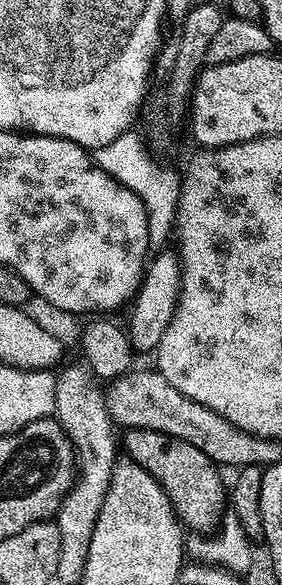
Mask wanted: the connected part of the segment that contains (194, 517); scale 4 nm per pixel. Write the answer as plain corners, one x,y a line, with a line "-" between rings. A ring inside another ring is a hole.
127,429
124,436
125,456
144,467
144,471
148,471
148,475
160,483
179,522
187,530
206,535
219,528
222,516
228,509
228,489
225,484
222,486
219,466
208,459
200,447
192,447
192,443
184,443
184,439
176,439
172,435
151,429

